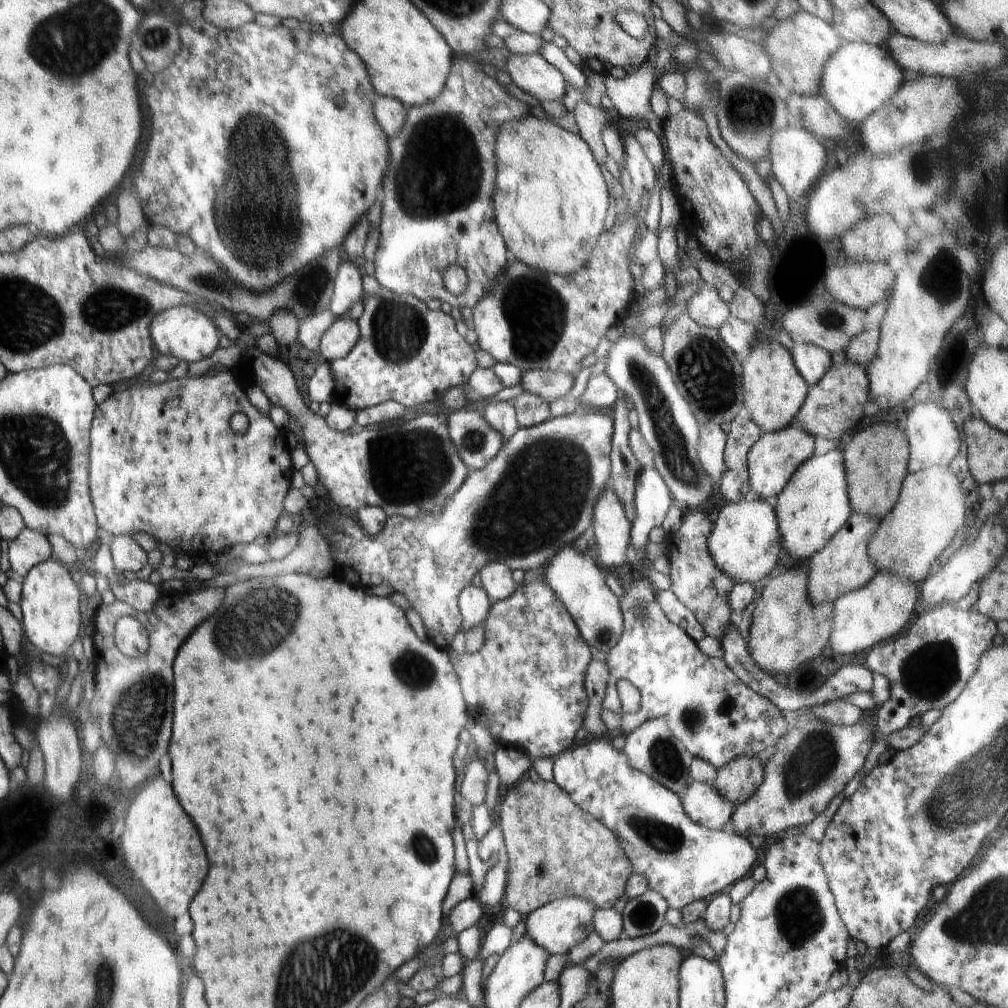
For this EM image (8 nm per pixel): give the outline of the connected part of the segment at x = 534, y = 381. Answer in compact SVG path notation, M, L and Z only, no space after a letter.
M530 369L523 372L520 380L526 392L540 396L548 404L562 399L575 385L576 377L562 370Z

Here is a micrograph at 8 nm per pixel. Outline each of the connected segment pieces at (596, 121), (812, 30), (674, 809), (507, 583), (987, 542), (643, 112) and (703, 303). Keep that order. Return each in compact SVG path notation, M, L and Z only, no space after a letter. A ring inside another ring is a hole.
M578 102L571 107L578 130L580 130L580 137L592 150L594 158L598 162L605 162L607 158L607 151L602 142L602 132L606 126L606 114L602 108L594 108L586 102Z
M805 11L792 14L768 31L763 48L784 89L798 95L820 95L820 82L826 62L838 51L841 38L830 23Z
M606 737L588 739L562 752L553 762L553 782L572 798L572 802L576 802L582 810L598 818L608 830L616 834L634 866L633 872L644 874L648 887L656 890L669 908L682 911L690 902L702 898L709 900L730 884L749 876L758 858L756 848L729 827L725 830L708 830L698 822L692 822L684 810L681 796L666 790L650 776L634 770L623 752L616 750Z
M488 562L480 570L482 589L487 593L491 602L509 598L517 588L512 579L512 571L506 564L500 562Z
M992 520L987 522L981 529L980 536L976 538L976 544L968 548L964 554L954 554L950 562L940 566L937 574L928 575L926 580L920 582L919 600L926 606L941 606L945 604L964 605L971 596L966 596L970 586L976 584L995 564L1002 551L1006 551L1007 536L1003 523L999 520L992 524ZM960 598L964 602L960 602Z
M647 60L640 68L628 72L622 79L605 76L605 86L608 99L624 119L646 120L650 129L662 137L664 122L653 114L650 103L657 80L654 60Z
M708 283L702 285L702 288L696 292L687 302L688 316L702 328L716 330L722 327L722 324L731 317L729 304L722 301L718 292L710 288Z

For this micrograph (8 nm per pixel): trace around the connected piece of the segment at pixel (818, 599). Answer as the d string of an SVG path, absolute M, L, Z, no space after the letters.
M850 514L850 520L830 538L808 564L808 598L814 606L822 602L834 603L840 596L865 587L875 577L875 566L868 558L868 534L872 534L874 518Z

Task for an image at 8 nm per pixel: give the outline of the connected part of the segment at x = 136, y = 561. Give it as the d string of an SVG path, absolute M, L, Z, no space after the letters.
M131 535L110 536L110 553L118 576L124 572L137 573L148 562L148 554Z

